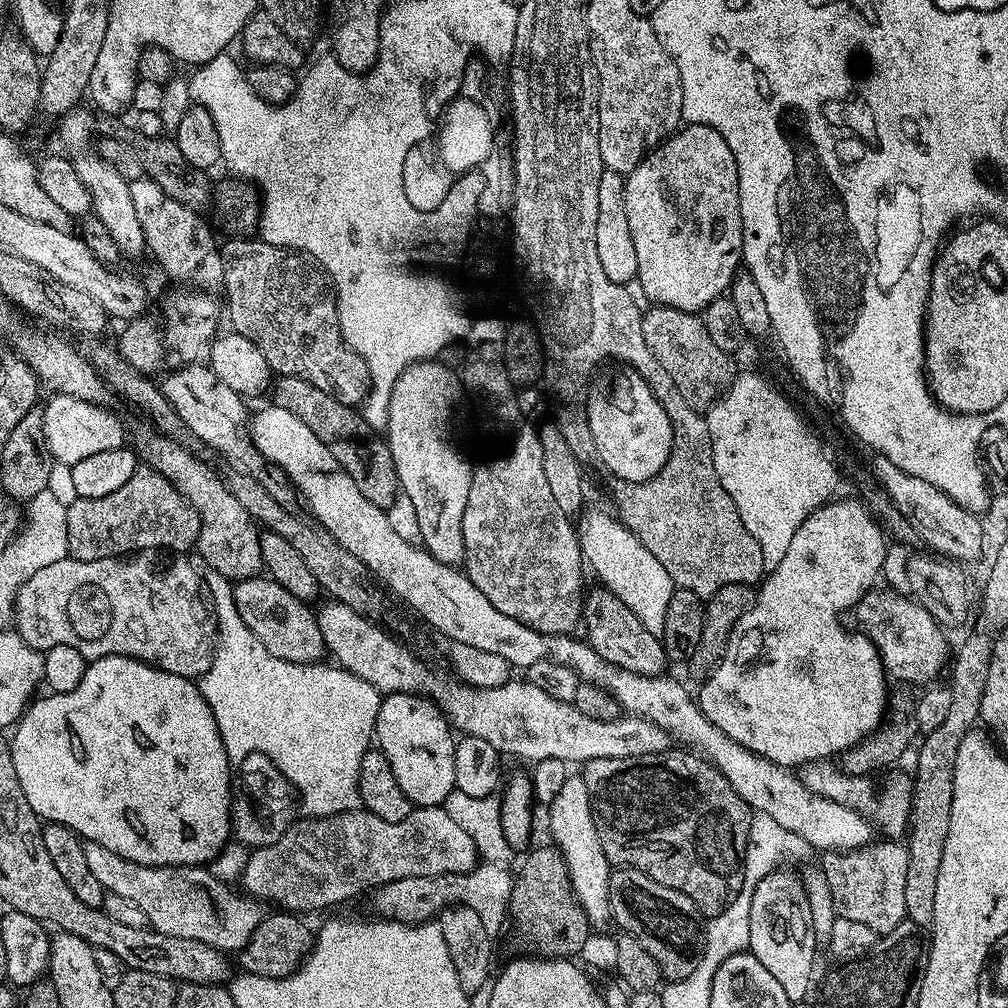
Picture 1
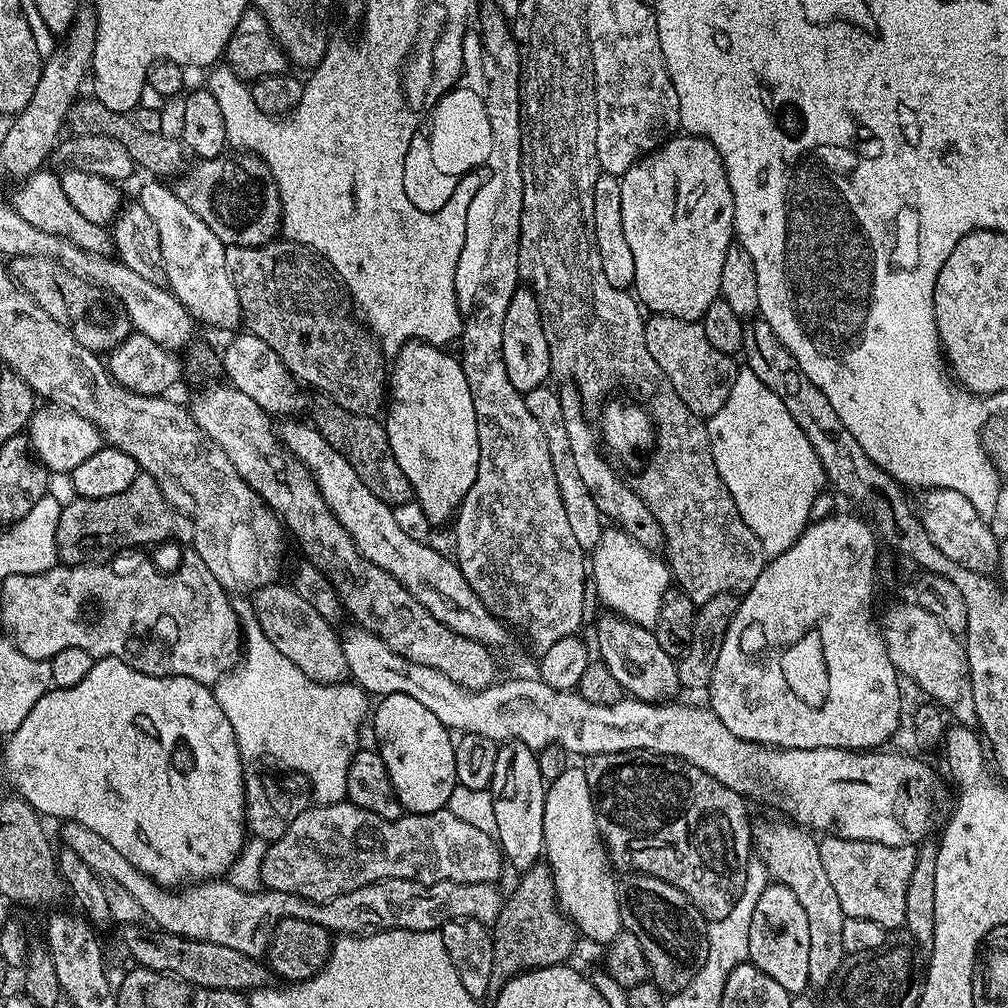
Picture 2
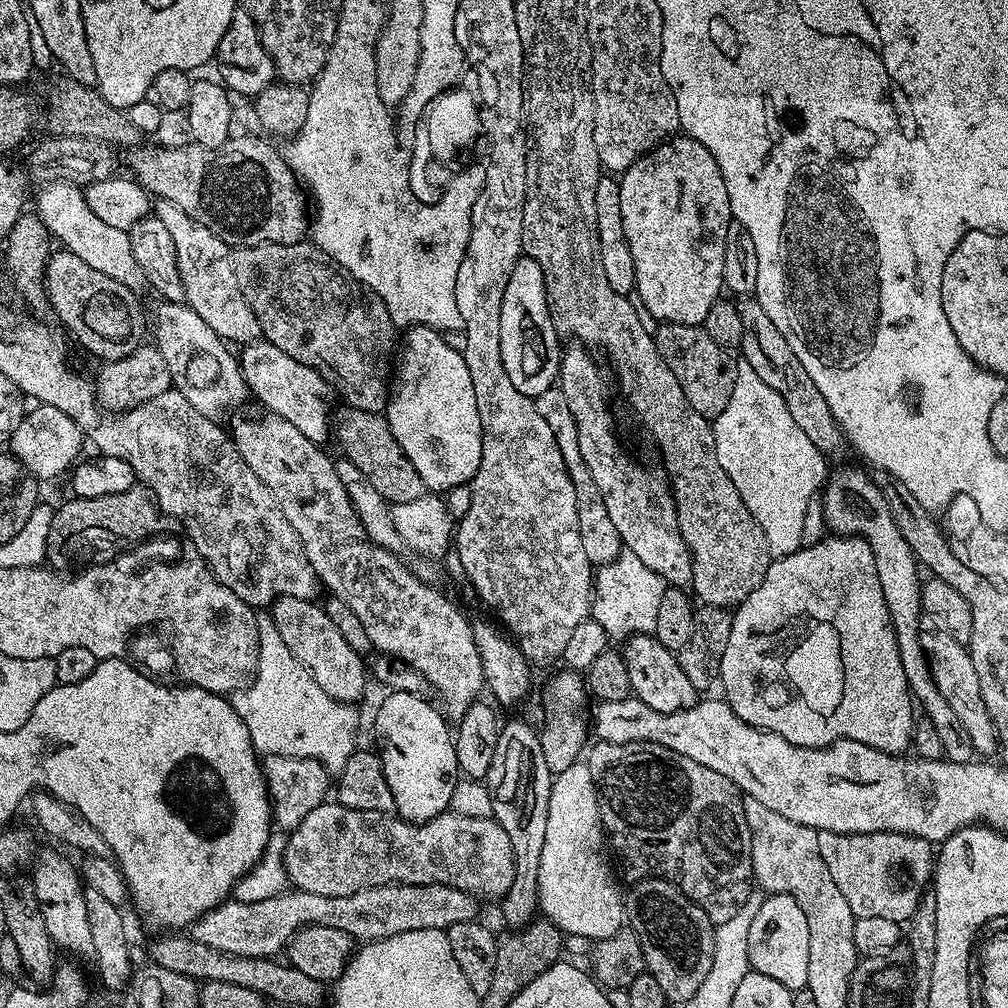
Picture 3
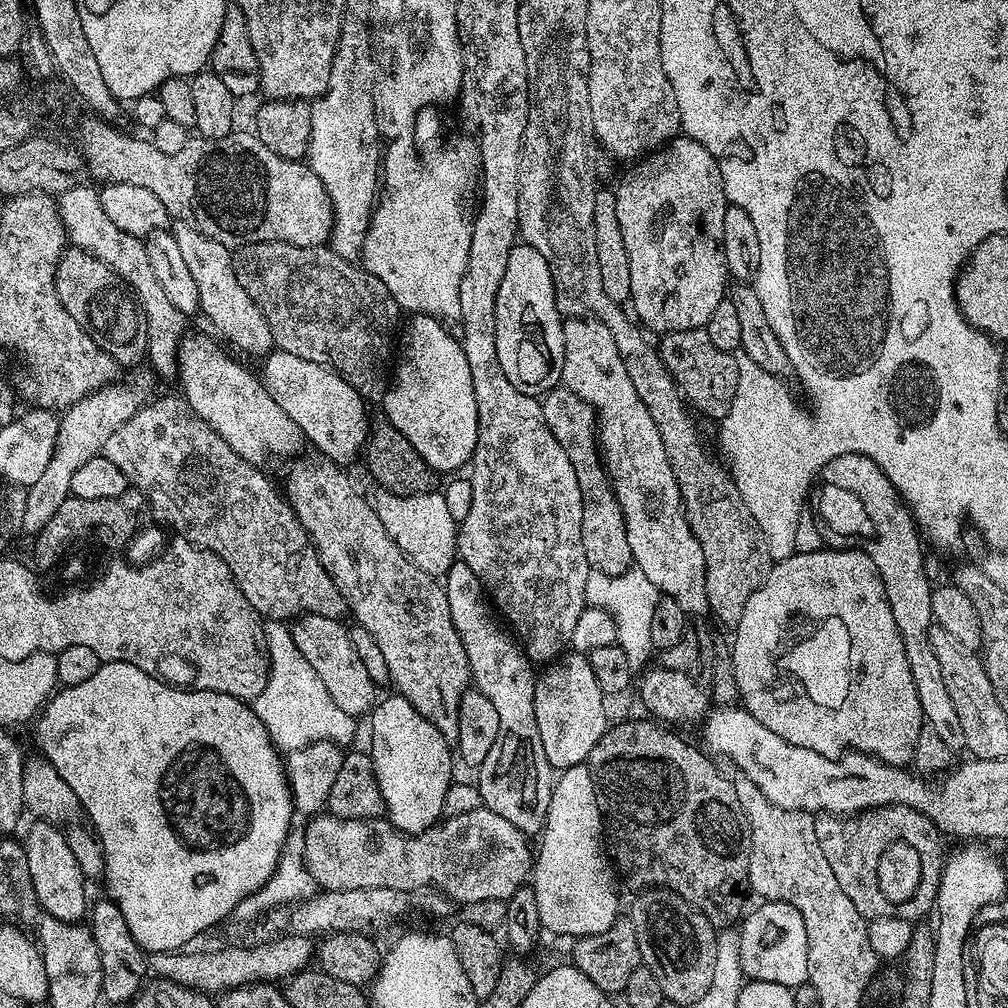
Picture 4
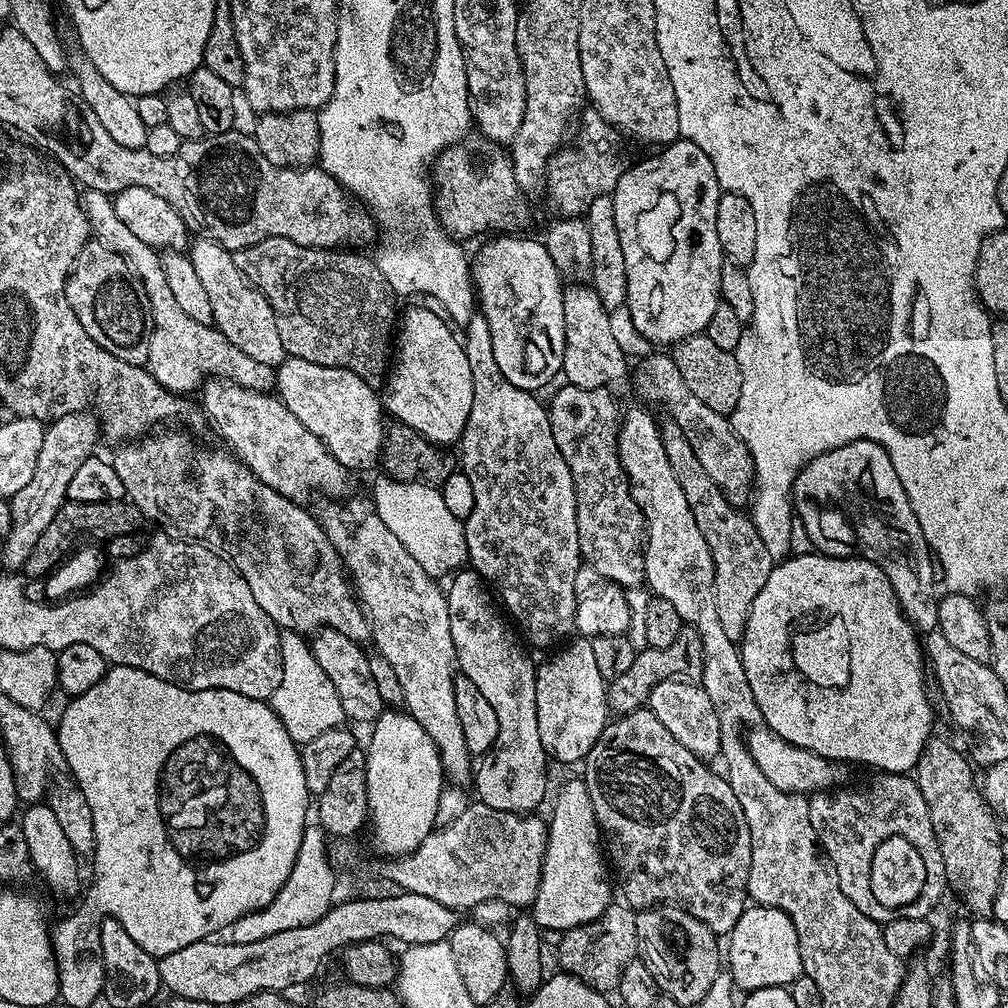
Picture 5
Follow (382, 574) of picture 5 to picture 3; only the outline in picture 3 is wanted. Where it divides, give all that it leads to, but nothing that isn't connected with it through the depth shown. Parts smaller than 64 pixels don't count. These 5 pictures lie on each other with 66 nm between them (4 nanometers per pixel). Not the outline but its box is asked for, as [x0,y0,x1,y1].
[230,410,485,722]

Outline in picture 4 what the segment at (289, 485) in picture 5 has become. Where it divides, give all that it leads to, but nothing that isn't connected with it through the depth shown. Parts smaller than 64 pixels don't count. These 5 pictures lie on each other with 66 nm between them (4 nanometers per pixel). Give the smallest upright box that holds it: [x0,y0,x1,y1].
[179,335,305,465]

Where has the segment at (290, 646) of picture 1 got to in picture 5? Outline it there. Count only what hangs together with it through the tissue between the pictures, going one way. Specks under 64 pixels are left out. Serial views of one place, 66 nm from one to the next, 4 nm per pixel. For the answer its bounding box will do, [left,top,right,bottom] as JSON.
[311,628,386,726]

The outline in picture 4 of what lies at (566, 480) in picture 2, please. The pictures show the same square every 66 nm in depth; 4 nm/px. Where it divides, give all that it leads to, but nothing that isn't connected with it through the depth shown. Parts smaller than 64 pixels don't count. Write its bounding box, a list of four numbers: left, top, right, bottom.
[542,386,633,576]

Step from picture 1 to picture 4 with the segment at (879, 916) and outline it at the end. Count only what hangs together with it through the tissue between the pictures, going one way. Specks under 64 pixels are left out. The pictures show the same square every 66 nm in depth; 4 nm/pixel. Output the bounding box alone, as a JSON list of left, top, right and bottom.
[815,804,946,922]

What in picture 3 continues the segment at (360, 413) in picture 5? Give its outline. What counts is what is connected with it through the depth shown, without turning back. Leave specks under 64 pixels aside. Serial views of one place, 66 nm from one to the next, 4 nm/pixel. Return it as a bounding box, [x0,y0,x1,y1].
[238,338,330,445]

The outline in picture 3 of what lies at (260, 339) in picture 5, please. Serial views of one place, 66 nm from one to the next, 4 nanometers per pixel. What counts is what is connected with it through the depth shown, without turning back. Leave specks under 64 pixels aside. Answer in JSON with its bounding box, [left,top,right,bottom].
[154,199,261,346]

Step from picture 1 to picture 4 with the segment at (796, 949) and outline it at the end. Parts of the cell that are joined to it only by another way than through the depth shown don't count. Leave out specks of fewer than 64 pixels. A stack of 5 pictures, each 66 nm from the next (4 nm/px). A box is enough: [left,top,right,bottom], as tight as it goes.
[738,900,809,990]

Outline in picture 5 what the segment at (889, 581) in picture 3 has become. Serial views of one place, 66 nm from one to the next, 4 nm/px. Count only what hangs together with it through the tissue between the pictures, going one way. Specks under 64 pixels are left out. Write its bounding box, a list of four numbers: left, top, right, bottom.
[792,440,940,633]

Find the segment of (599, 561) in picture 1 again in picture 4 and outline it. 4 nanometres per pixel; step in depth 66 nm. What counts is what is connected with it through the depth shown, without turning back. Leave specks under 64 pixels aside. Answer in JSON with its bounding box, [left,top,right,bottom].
[586,566,661,670]

